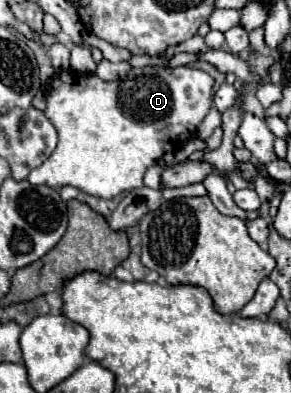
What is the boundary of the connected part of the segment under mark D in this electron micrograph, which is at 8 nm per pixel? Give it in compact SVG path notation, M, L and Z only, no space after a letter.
M159 66L133 68L125 78L115 82L103 82L95 74L55 74L47 86L45 116L57 128L59 144L49 160L35 168L27 180L31 184L45 184L49 188L75 186L99 198L113 198L125 190L141 188L143 174L151 164L155 164L165 152L177 150L187 140L195 138L199 122L211 108L211 86L213 78L209 74L189 66L177 66L169 70Z

